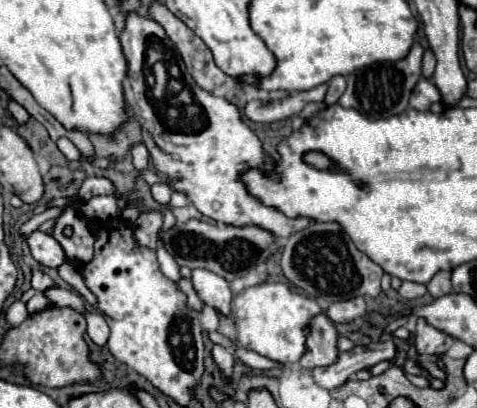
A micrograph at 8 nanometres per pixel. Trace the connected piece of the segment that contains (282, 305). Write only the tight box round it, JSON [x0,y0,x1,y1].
[232,282,322,364]

